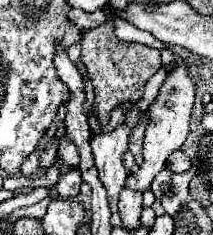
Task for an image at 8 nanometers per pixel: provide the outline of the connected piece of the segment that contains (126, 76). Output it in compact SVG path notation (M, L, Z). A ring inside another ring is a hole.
M112 20L104 22L102 26L84 32L82 38L82 56L80 62L88 68L88 74L94 84L93 108L96 110L98 121L102 126L109 122L110 113L114 106L122 102L138 102L144 92L146 80L156 74L162 68L160 52L144 46L144 44L134 44L134 42L122 42L114 36L114 24Z

